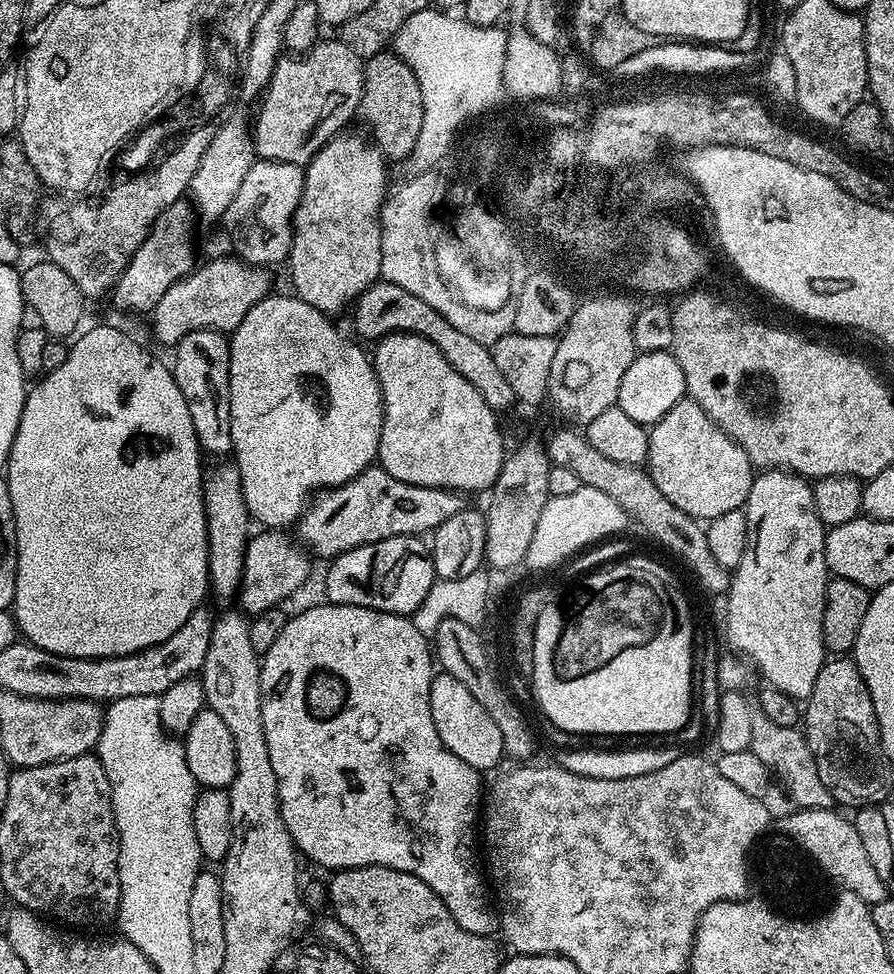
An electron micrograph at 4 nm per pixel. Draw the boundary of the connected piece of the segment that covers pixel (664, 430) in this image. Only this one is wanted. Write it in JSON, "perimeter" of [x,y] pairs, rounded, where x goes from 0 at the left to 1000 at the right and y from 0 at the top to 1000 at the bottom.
{"perimeter":[[[773,409],[760,411],[725,445],[723,483],[729,494],[767,528],[791,536],[831,523],[843,492],[841,471]]]}

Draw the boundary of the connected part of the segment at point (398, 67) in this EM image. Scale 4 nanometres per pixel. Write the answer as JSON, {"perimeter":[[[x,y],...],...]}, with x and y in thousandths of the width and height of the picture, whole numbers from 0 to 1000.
{"perimeter":[[[431,51],[411,59],[400,119],[416,130],[417,147],[433,165],[453,165],[460,161],[463,146],[468,146],[468,138],[472,134],[472,88],[468,88],[463,72],[459,72],[442,52]]]}

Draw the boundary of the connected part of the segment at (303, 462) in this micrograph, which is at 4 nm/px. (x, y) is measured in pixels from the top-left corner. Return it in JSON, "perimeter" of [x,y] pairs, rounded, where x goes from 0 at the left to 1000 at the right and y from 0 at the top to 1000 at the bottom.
{"perimeter":[[[301,302],[293,310],[284,313],[275,322],[275,326],[271,326],[268,334],[257,343],[257,446],[262,475],[271,491],[271,507],[277,521],[279,531],[285,537],[287,534],[291,540],[300,544],[318,544],[330,539],[350,508],[349,501],[353,501],[352,503],[377,501],[379,497],[391,495],[411,480],[417,479],[425,463],[430,428],[427,400],[421,387],[421,377],[416,375],[413,362],[411,360],[407,362],[396,350],[388,349],[367,330],[370,328],[364,321],[351,318],[351,314],[347,314],[334,304],[309,303]]]}

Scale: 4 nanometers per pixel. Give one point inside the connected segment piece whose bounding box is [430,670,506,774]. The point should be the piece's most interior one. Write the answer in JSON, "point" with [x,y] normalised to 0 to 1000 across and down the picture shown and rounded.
{"point":[520,745]}

